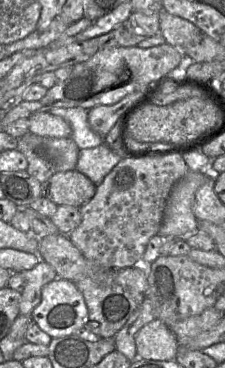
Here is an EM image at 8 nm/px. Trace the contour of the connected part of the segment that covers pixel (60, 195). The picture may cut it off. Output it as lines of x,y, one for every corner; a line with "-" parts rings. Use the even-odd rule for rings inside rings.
58,171
41,183
42,197
56,205
81,207
95,195
97,185
79,171

